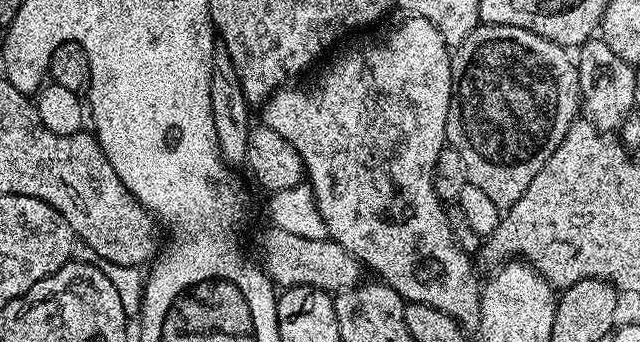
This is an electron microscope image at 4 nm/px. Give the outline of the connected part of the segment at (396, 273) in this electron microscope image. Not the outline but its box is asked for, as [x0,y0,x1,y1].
[261,16,483,326]

